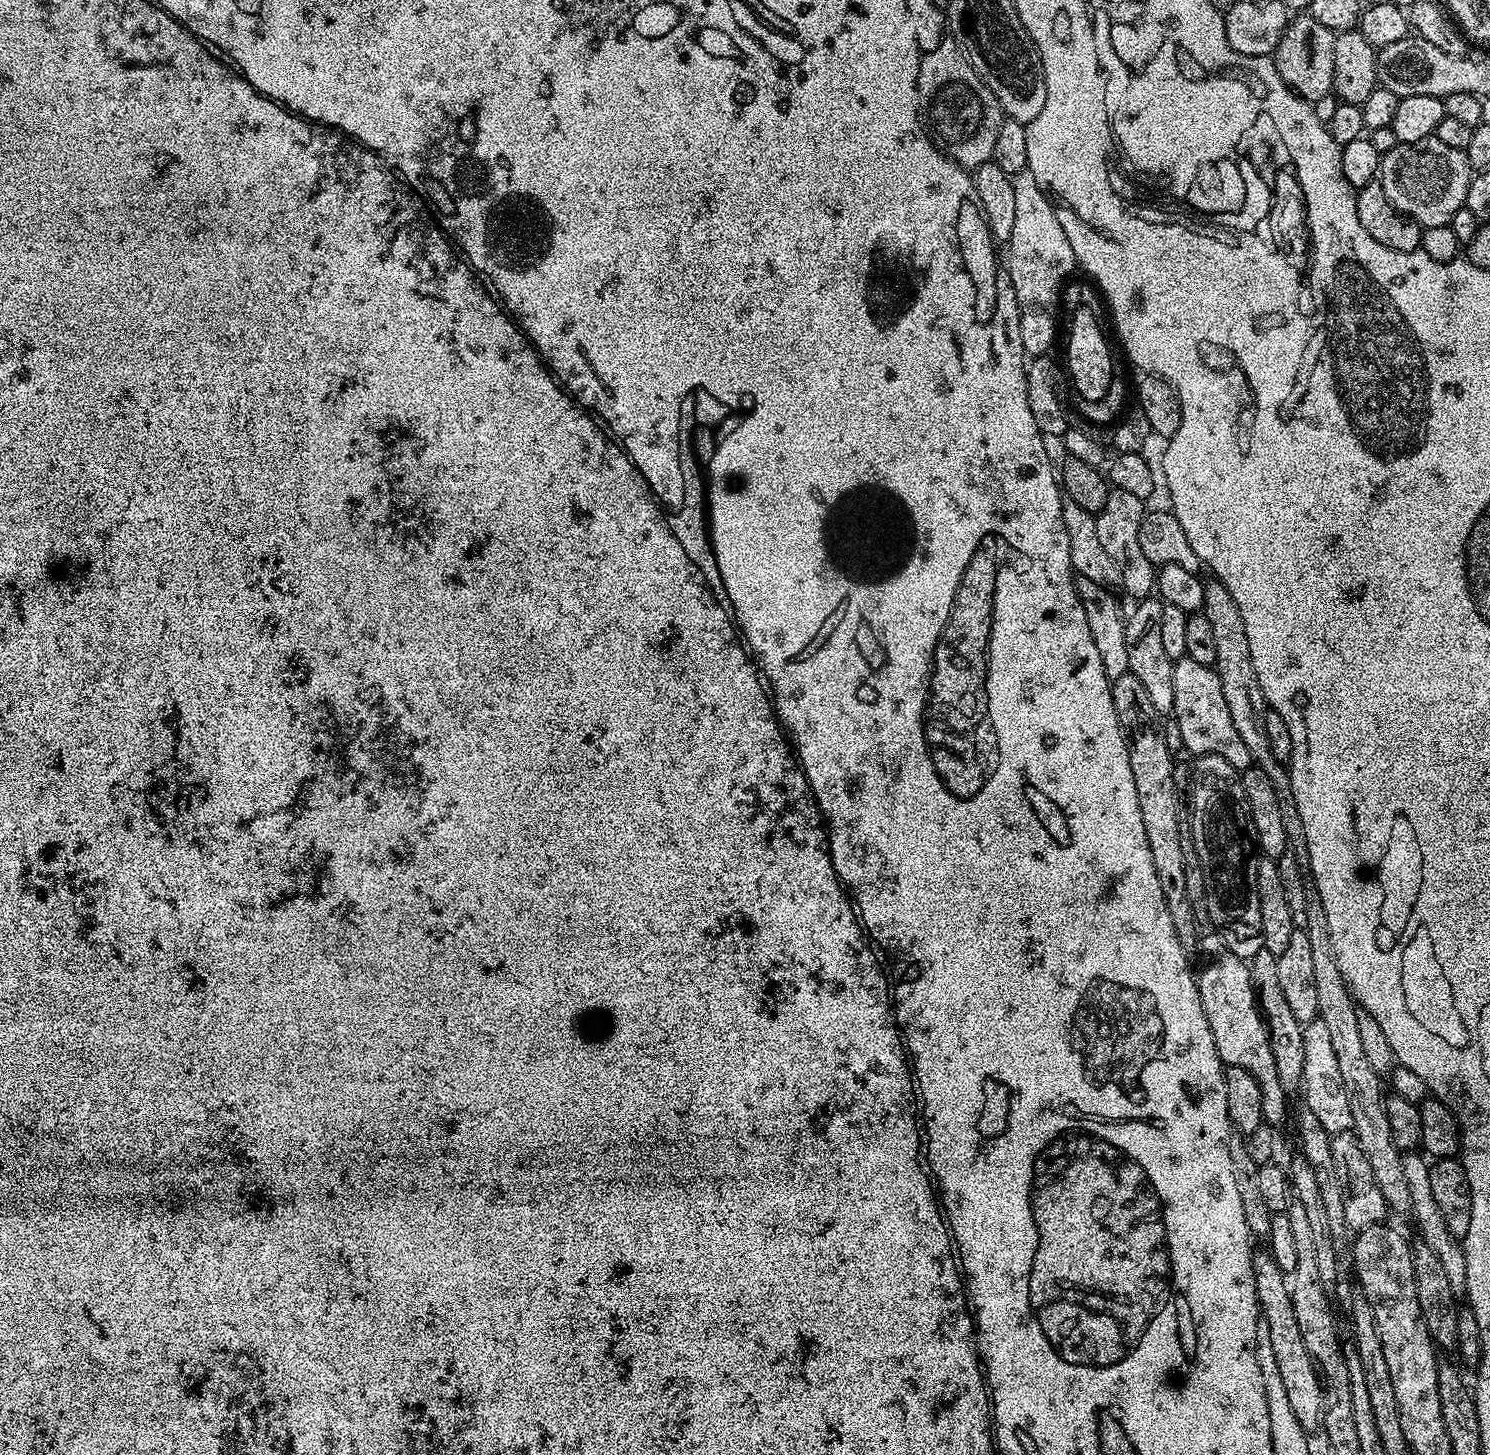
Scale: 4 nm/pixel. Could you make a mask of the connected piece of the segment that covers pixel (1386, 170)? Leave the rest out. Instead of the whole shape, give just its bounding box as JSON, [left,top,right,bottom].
[1378,135,1474,229]

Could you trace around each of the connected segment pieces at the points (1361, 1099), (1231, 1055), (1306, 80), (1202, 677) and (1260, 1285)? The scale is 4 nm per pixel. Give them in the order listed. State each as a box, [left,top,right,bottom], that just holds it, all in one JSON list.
[[1306,878,1411,1213],[1196,951,1288,1126],[1274,14,1336,102],[1170,655,1254,770],[1252,1251,1324,1434]]

